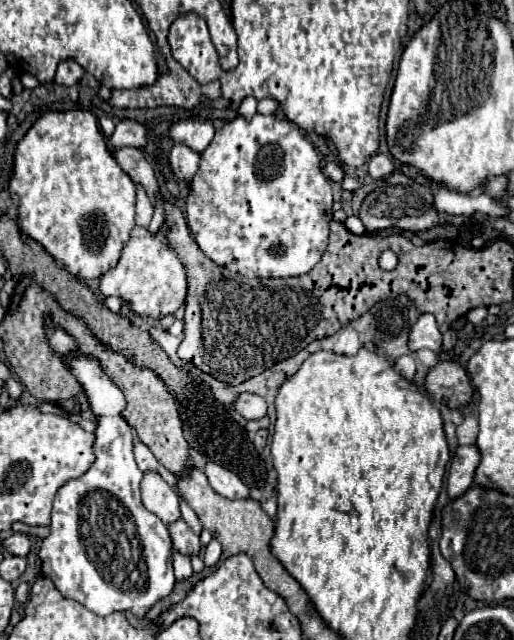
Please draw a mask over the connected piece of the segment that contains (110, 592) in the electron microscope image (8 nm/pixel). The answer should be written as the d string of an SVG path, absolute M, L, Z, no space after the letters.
M72 356L68 358L68 364L72 368L72 374L78 378L78 382L82 384L84 388L84 394L88 396L90 400L90 406L92 406L92 412L98 416L98 426L96 426L96 462L90 466L90 470L82 476L82 478L76 478L74 482L68 482L66 486L62 486L54 498L54 508L52 508L52 524L50 524L50 536L46 536L42 540L42 546L40 546L40 560L42 560L42 574L46 578L50 578L54 582L54 586L58 588L58 592L64 596L64 598L70 598L70 600L76 600L80 604L84 604L88 610L92 610L94 614L98 616L108 616L112 612L134 612L136 616L144 616L146 610L156 604L160 598L168 596L176 584L176 578L174 578L174 570L172 570L172 562L170 562L170 554L172 554L172 540L170 540L170 534L168 534L168 528L166 524L152 512L148 512L140 500L140 480L142 480L142 472L138 470L136 462L134 462L134 454L132 454L132 428L124 422L124 418L120 416L120 412L124 410L126 406L126 400L122 398L122 392L118 390L118 386L114 386L114 382L110 382L110 378L106 378L106 374L102 372L100 364L92 358L84 358L84 356Z

